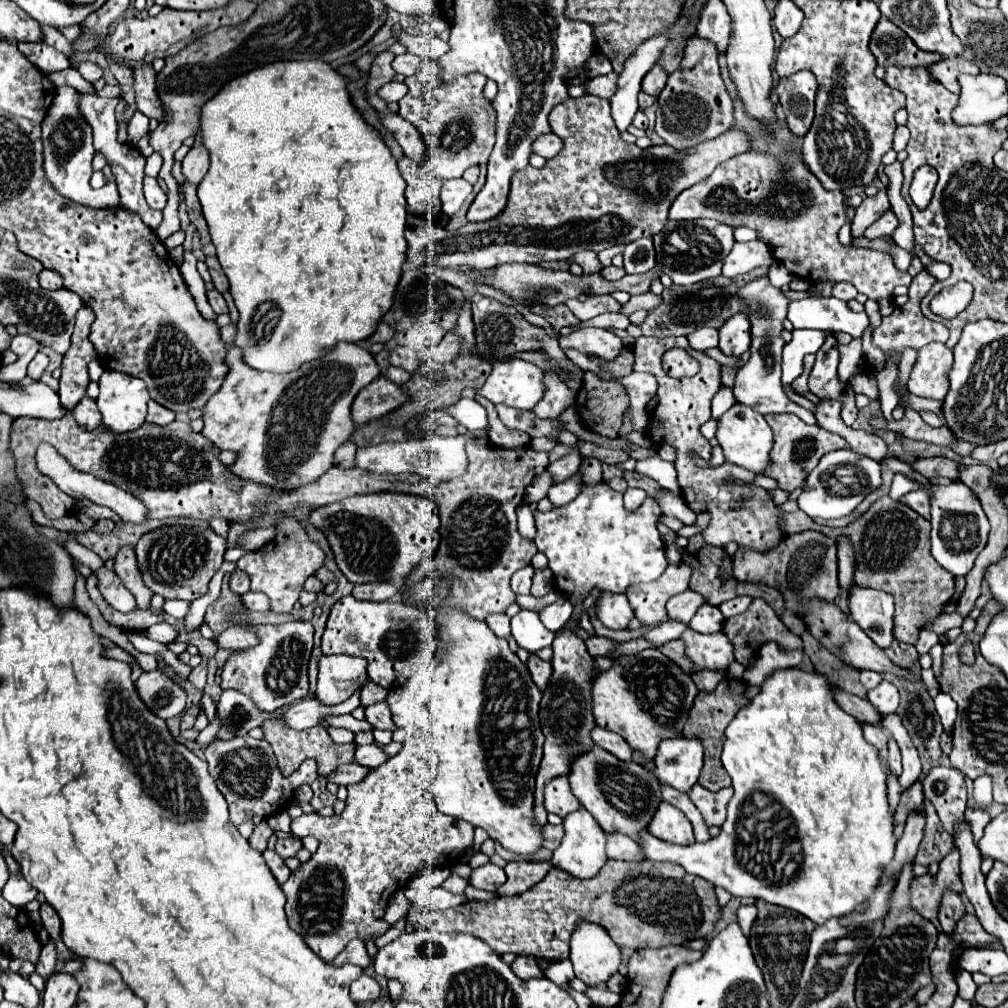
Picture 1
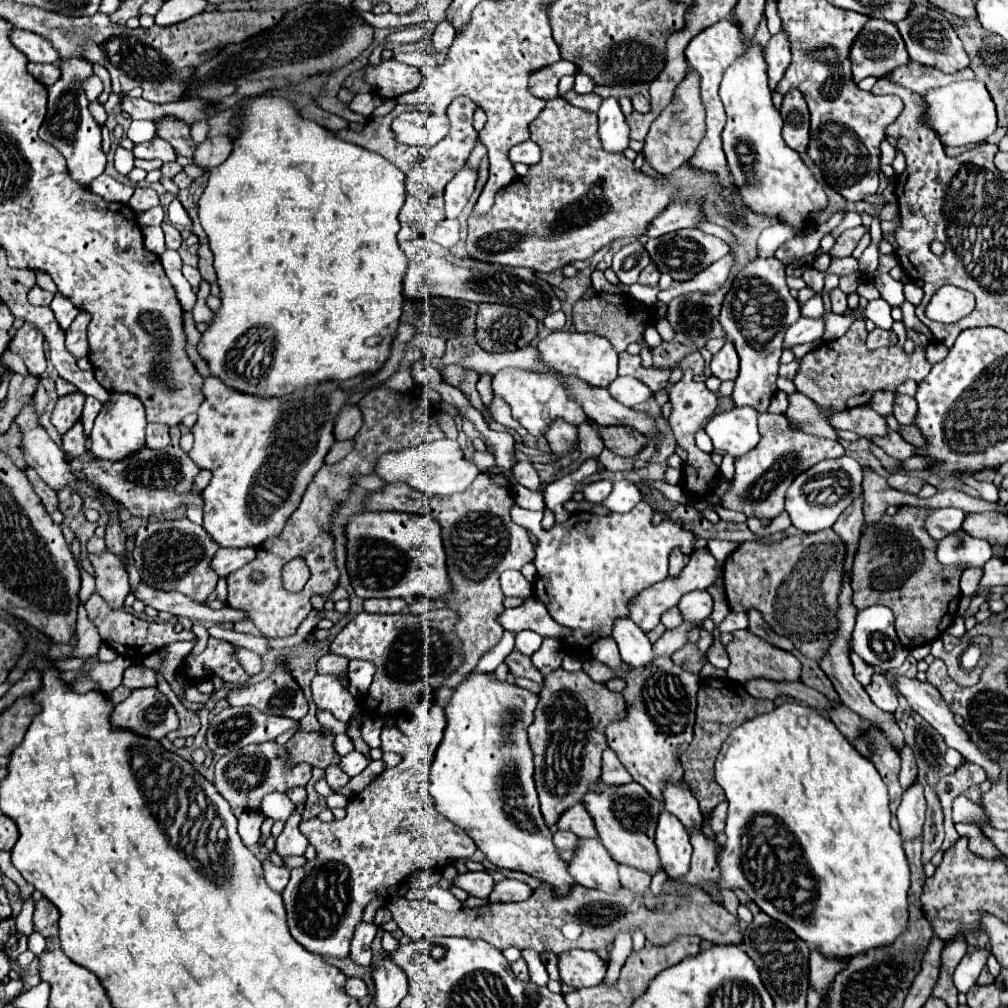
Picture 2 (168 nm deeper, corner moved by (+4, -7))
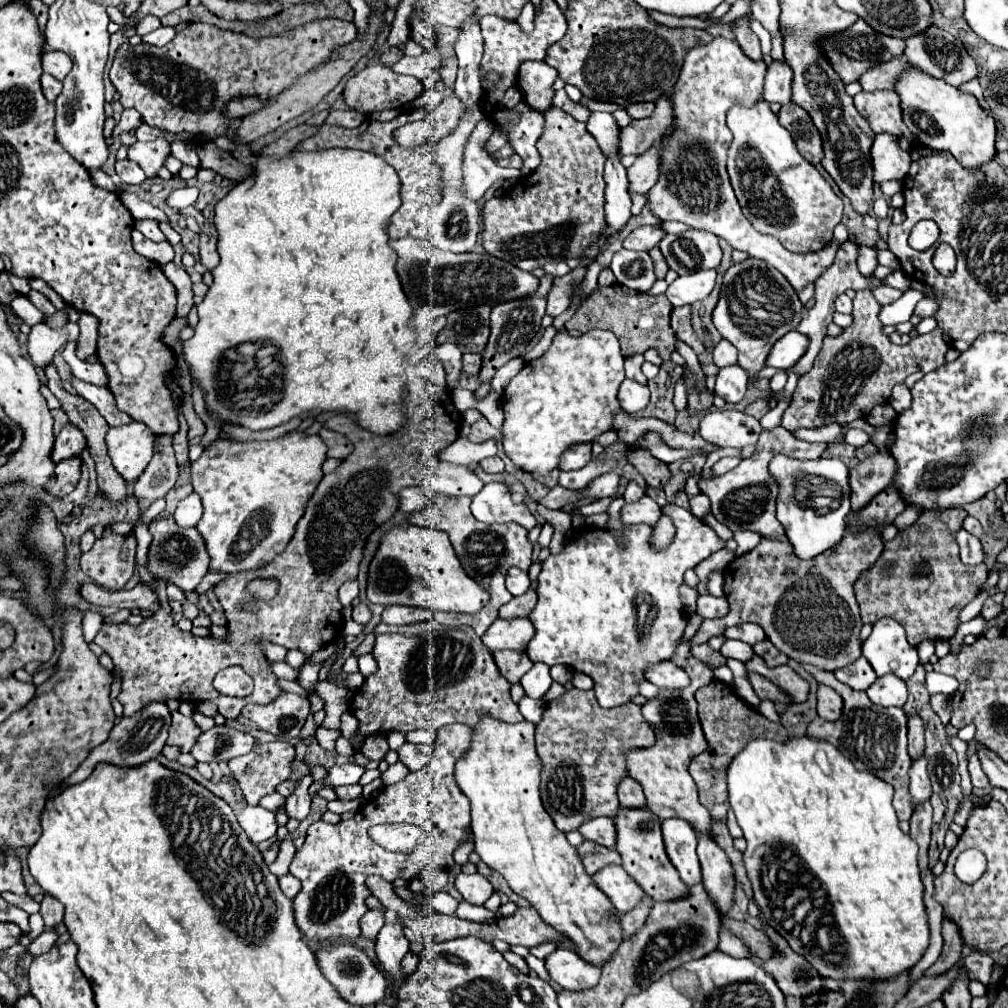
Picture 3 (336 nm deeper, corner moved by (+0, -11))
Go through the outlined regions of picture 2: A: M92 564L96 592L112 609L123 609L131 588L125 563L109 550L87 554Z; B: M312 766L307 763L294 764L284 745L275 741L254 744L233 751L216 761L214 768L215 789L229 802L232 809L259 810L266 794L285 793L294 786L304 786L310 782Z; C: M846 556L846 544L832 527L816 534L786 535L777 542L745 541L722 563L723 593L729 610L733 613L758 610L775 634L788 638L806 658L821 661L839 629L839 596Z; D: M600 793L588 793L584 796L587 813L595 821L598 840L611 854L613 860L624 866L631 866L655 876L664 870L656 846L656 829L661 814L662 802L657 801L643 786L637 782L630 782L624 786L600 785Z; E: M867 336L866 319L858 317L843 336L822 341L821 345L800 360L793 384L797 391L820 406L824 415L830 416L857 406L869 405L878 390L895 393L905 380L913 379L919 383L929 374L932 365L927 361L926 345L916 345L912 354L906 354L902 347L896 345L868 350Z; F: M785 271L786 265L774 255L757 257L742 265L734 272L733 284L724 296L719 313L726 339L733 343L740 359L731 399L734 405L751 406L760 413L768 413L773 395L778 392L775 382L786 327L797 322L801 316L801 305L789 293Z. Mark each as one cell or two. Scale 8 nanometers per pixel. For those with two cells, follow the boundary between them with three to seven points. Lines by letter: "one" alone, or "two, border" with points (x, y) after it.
A: one
B: one
C: one
D: one
E: one
F: one

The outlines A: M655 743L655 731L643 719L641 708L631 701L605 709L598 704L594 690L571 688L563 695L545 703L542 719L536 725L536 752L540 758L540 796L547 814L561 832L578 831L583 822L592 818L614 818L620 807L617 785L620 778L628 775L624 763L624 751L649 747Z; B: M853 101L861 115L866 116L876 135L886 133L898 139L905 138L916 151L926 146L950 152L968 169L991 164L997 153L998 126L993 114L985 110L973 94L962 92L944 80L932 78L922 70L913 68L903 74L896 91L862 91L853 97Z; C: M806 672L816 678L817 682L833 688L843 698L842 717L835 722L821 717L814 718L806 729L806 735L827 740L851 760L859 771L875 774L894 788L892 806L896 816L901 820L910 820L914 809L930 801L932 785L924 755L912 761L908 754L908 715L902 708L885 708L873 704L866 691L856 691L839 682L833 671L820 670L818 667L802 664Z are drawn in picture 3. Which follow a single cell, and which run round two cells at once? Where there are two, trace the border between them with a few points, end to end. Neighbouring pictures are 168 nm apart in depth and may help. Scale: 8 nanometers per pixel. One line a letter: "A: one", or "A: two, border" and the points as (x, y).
A: one
B: two, border (896, 90), (901, 104), (902, 120), (912, 136), (922, 145)
C: two, border (912, 761), (907, 774), (909, 779), (909, 801), (913, 809)

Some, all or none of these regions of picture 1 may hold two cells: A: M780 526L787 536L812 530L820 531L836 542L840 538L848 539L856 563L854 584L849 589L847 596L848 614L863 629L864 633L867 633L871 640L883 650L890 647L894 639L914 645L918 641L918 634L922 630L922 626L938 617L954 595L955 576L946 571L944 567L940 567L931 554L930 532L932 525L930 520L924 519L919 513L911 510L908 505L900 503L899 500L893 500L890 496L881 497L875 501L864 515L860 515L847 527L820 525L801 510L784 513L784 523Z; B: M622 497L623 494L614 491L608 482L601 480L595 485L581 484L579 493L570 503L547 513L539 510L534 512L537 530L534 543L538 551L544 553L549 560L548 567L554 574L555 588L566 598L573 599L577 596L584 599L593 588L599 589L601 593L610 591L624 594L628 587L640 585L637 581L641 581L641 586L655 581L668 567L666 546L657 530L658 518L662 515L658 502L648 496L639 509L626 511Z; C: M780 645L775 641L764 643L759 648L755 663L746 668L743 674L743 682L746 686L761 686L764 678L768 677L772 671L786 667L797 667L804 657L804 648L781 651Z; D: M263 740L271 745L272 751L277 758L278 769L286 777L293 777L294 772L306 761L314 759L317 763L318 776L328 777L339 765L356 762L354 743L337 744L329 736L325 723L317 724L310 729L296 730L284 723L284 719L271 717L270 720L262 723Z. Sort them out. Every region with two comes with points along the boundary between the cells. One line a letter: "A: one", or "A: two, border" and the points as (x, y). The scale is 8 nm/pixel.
A: two, border (854, 584), (883, 590), (893, 597), (894, 638)
B: one
C: one
D: one

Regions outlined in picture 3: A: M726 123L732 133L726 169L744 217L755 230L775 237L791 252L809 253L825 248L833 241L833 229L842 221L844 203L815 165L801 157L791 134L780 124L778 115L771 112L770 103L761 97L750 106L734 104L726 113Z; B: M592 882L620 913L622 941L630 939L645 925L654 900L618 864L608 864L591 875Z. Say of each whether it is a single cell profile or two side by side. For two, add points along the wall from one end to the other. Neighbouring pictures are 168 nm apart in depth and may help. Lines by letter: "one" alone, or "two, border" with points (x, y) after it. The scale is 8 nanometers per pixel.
A: one
B: two, border (645, 893), (630, 910), (620, 915)

